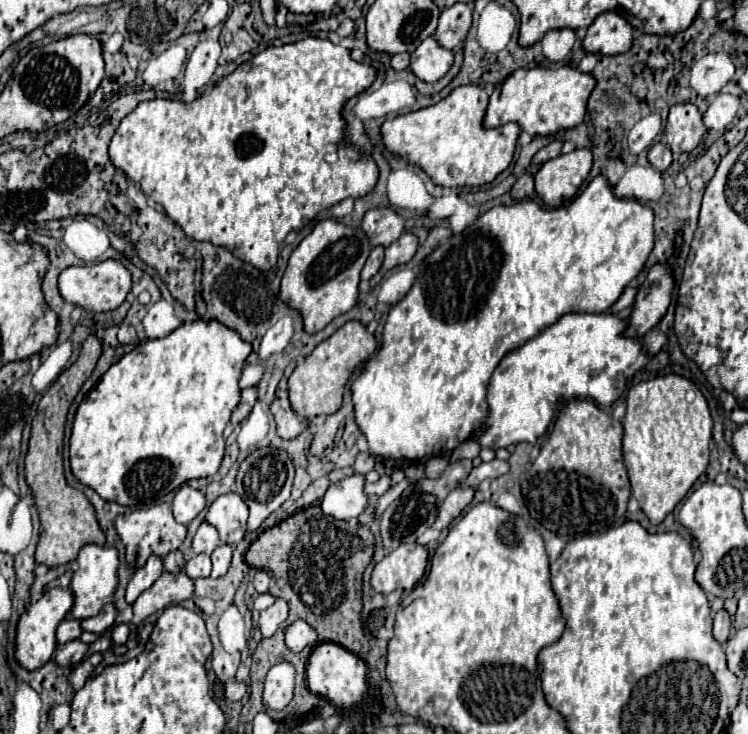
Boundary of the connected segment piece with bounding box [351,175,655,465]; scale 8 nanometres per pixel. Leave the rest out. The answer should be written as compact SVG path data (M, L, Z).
M603 175L595 177L587 185L587 189L577 199L573 199L573 203L567 207L547 209L531 199L523 199L513 205L499 205L499 207L493 207L493 209L485 211L483 215L479 215L479 219L473 225L469 225L463 233L453 235L445 243L437 245L435 251L431 251L423 259L423 263L419 267L419 277L415 279L411 291L405 295L403 301L399 301L391 309L391 313L388 313L383 330L383 345L381 345L379 353L367 361L365 369L351 383L351 403L355 409L355 423L361 429L361 433L365 435L369 451L379 461L383 461L383 457L385 457L389 461L407 465L413 461L439 457L441 453L447 453L447 451L453 451L455 447L459 447L489 417L487 385L489 385L489 379L491 379L495 367L499 365L499 361L507 353L519 349L523 343L527 343L537 333L547 329L551 323L555 323L555 319L559 319L559 315L563 315L563 311L599 311L599 313L609 311L611 305L621 297L623 289L641 273L653 245L655 245L653 209L647 205L641 205L637 199L615 197L607 177L603 177Z

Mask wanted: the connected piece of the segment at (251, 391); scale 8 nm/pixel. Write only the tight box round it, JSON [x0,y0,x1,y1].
[231,387,257,423]

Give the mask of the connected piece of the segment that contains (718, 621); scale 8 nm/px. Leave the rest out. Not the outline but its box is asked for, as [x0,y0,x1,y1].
[713,609,731,643]

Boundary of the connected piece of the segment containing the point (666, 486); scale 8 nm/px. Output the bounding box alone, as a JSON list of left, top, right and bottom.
[623,375,713,525]

